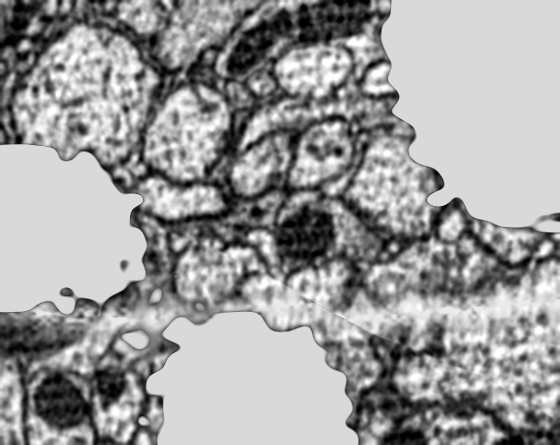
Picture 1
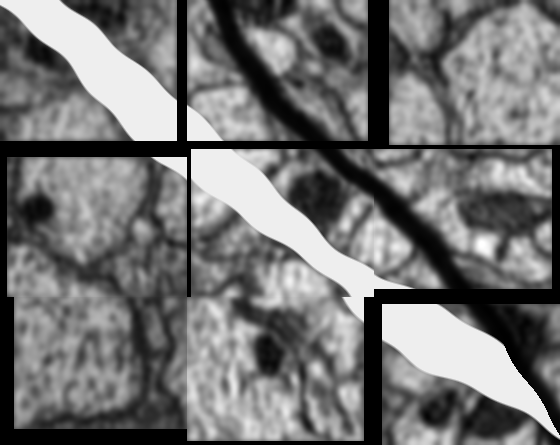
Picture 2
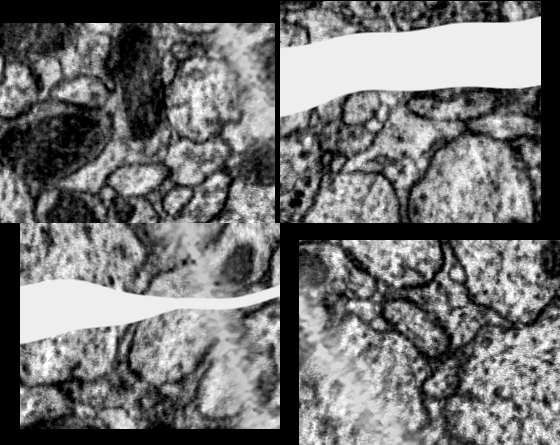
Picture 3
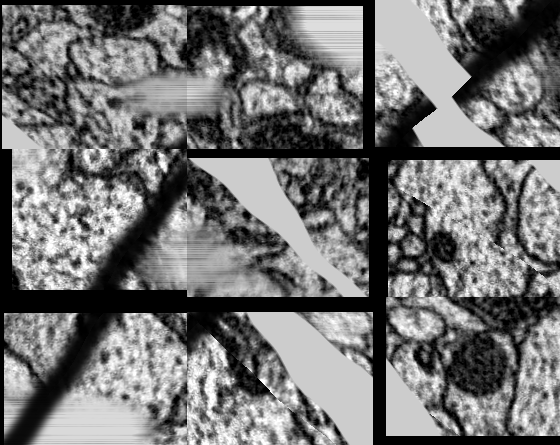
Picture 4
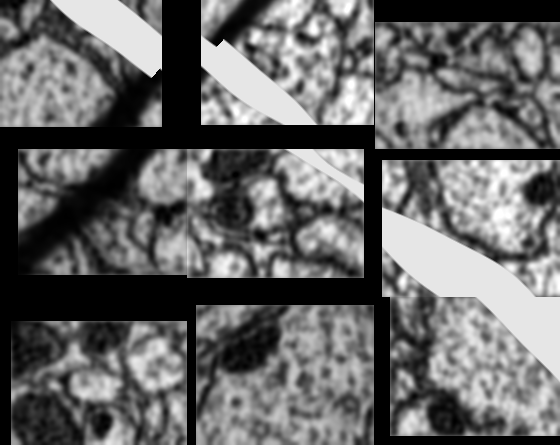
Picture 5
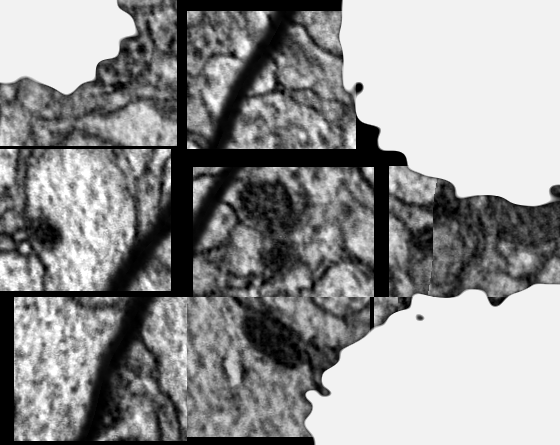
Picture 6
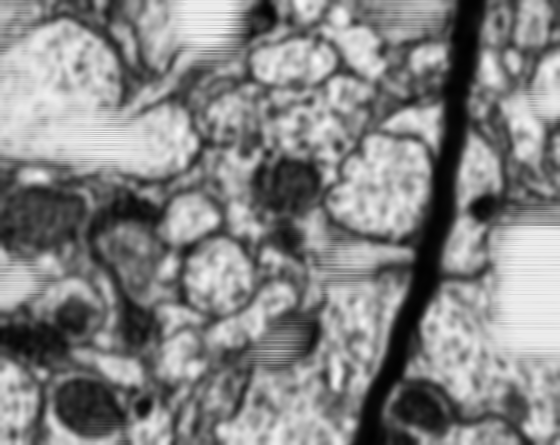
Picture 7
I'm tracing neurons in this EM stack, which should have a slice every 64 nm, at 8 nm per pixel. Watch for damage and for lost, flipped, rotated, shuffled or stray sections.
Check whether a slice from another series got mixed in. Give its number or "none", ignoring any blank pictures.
none

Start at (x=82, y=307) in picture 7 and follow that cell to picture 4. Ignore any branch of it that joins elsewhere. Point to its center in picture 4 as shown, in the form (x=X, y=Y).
(x=259, y=100)

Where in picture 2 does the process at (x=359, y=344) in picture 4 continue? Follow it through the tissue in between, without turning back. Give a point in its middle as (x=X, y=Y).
(x=347, y=336)

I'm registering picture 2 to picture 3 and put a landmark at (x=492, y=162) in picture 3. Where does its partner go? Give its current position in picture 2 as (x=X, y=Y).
(x=42, y=136)

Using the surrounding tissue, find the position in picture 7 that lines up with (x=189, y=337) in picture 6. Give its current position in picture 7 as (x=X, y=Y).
(x=376, y=345)

